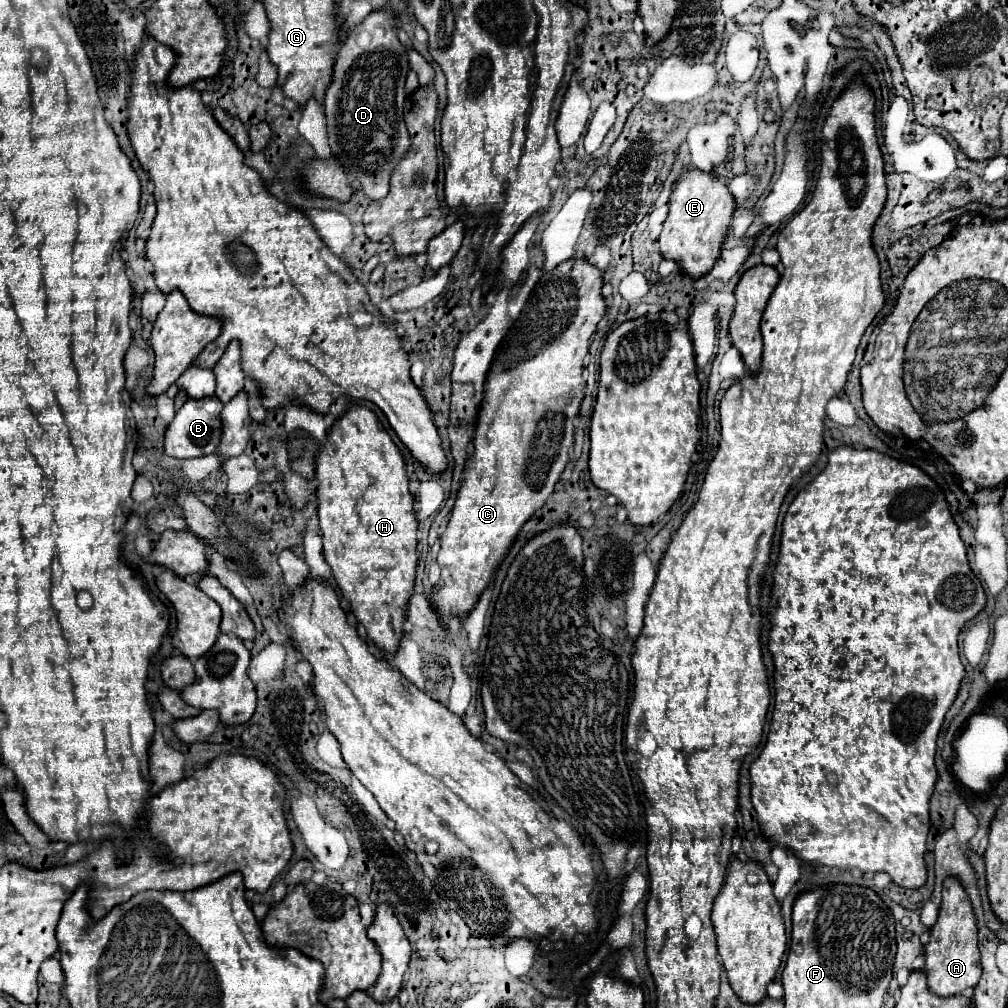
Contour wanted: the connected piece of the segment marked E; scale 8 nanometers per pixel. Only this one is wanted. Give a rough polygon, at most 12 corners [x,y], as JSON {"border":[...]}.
{"border":[[686,169],[658,237],[692,279],[720,257],[736,211],[726,183]]}

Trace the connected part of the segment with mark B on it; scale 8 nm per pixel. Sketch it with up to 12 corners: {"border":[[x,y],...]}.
{"border":[[216,397],[188,399],[166,425],[164,453],[192,459],[220,443]]}

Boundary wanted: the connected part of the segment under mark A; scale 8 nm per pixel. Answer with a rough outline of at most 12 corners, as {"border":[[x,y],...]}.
{"border":[[948,877],[926,943],[926,981],[938,997],[980,975],[976,917]]}

